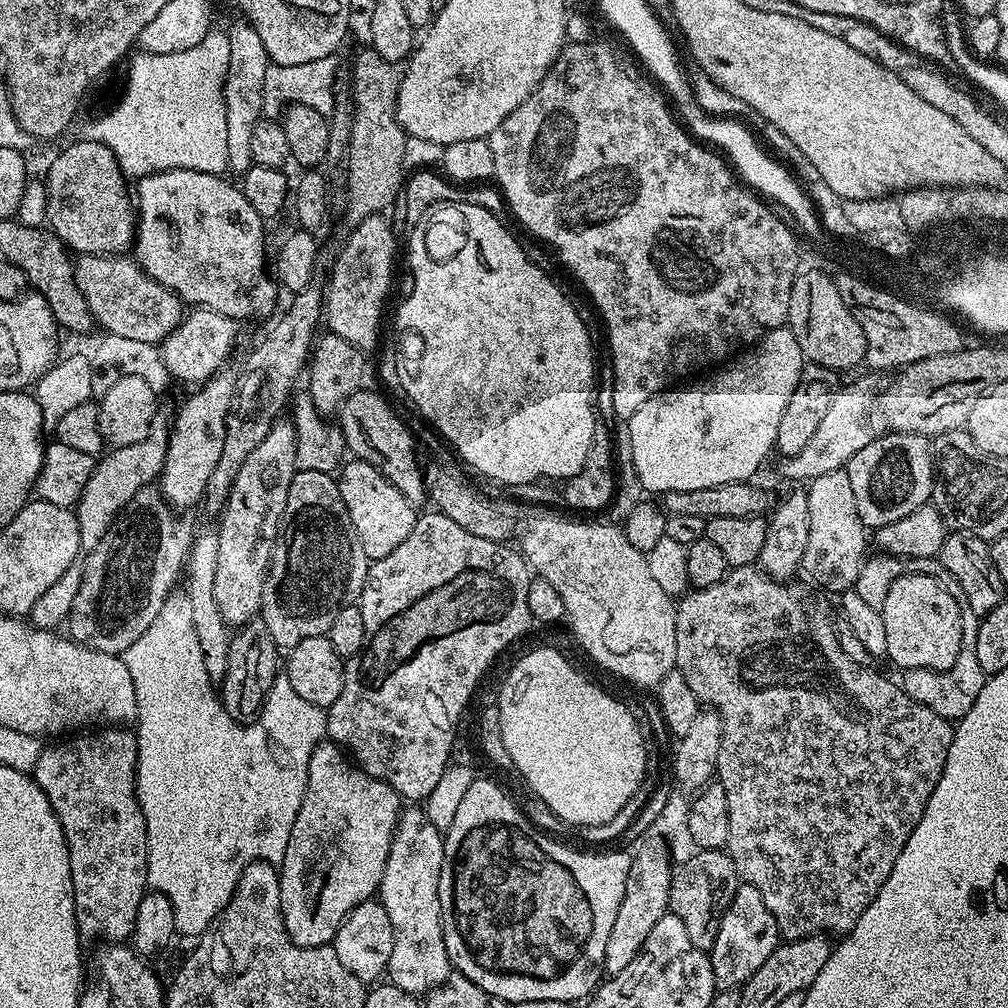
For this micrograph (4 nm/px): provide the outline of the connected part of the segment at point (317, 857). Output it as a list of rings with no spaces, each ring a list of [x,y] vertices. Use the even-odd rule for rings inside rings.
[[[321,742],[308,763],[306,794],[294,818],[294,830],[290,830],[290,842],[286,846],[286,854],[278,861],[281,881],[348,880],[349,909],[358,907],[364,900],[373,899],[380,890],[382,870],[386,870],[390,842],[396,833],[396,822],[400,818],[401,811],[402,797],[386,782],[362,771],[349,759],[345,749],[340,745]]]

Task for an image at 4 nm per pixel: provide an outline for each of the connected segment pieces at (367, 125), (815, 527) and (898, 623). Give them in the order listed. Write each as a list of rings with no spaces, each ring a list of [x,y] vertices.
[[[371,46],[356,56],[356,69],[352,72],[352,133],[346,149],[348,164],[348,216],[355,222],[365,216],[383,213],[392,203],[397,203],[406,180],[403,164],[403,146],[406,139],[404,127],[396,117],[396,99],[404,68],[391,64]]]
[[[842,468],[830,470],[830,474],[822,474],[819,478],[811,480],[807,485],[806,491],[810,502],[810,538],[806,538],[803,571],[805,573],[808,571],[817,580],[815,583],[825,593],[836,592],[835,594],[843,594],[855,589],[858,574],[862,570],[866,553],[869,551],[869,549],[867,550],[868,544],[870,548],[870,540],[869,537],[868,540],[864,537],[866,529],[862,518],[858,518],[858,506],[854,506],[854,489],[850,487],[850,478],[847,471]]]
[[[911,570],[905,571],[904,576],[895,580],[887,594],[882,597],[882,611],[886,622],[887,659],[893,660],[900,670],[929,668],[935,672],[945,672],[947,668],[954,666],[960,648],[964,645],[962,604],[957,597],[946,594],[946,590],[938,586],[934,577]]]

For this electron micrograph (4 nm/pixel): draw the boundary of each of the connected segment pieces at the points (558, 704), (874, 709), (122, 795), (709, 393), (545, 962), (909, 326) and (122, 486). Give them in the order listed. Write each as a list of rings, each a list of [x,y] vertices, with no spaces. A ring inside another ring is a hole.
[[[536,648],[533,652],[528,652],[512,669],[508,672],[508,677],[504,680],[504,685],[500,688],[500,697],[498,697],[500,705],[500,721],[502,722],[502,742],[506,742],[506,750],[510,750],[510,758],[512,759],[511,767],[520,771],[520,776],[536,791],[536,796],[557,816],[560,820],[565,820],[571,826],[594,826],[602,822],[610,822],[610,818],[614,818],[614,814],[618,814],[618,810],[622,810],[622,806],[626,806],[626,802],[630,802],[630,798],[634,798],[636,792],[641,791],[642,785],[645,783],[650,757],[644,749],[644,739],[640,733],[640,725],[637,717],[632,717],[632,712],[624,704],[619,704],[614,697],[608,692],[603,692],[600,688],[595,688],[566,657],[560,652],[555,652],[552,648]]]
[[[747,564],[741,568],[729,570],[722,578],[722,582],[714,582],[714,586],[706,586],[705,588],[689,591],[687,594],[679,597],[676,604],[675,671],[680,672],[686,678],[686,682],[690,685],[690,690],[694,690],[694,694],[700,700],[701,705],[716,711],[722,722],[722,750],[718,750],[716,776],[718,777],[718,783],[726,790],[726,802],[730,806],[730,838],[726,845],[726,851],[734,862],[736,872],[740,875],[741,881],[745,884],[754,885],[758,890],[758,894],[762,894],[762,902],[766,902],[770,914],[774,914],[774,918],[778,922],[778,930],[785,941],[805,940],[807,936],[819,936],[821,934],[831,934],[833,937],[843,938],[848,935],[850,930],[854,930],[854,926],[858,922],[858,918],[862,918],[866,906],[870,906],[870,902],[874,902],[878,890],[882,890],[886,878],[890,878],[890,870],[894,870],[894,862],[898,862],[898,854],[902,854],[906,842],[910,842],[910,834],[914,834],[914,826],[918,826],[918,822],[926,810],[926,802],[930,802],[930,794],[934,794],[934,786],[938,786],[938,778],[942,778],[944,773],[946,758],[948,757],[954,731],[953,725],[949,720],[934,714],[934,710],[926,710],[926,706],[914,702],[914,698],[910,698],[897,681],[895,684],[894,681],[887,680],[884,676],[879,676],[874,670],[875,667],[859,664],[854,662],[854,658],[848,657],[842,651],[842,646],[836,637],[836,620],[834,615],[832,616],[831,610],[828,609],[827,602],[823,600],[825,597],[815,587],[812,587],[813,589],[807,588],[804,584],[796,583],[775,580],[774,577],[768,576],[759,567]]]
[[[104,726],[61,739],[64,740],[61,744],[52,744],[49,748],[47,745],[30,773],[42,794],[46,794],[66,838],[76,903],[76,929],[81,937],[104,940],[100,942],[124,942],[131,937],[138,902],[142,902],[148,888],[146,818],[136,797],[136,738],[124,728],[127,727]]]
[[[785,326],[770,330],[747,350],[741,351],[731,362],[725,363],[723,367],[716,370],[721,370],[721,372],[713,371],[711,373],[711,375],[713,374],[713,384],[685,383],[683,386],[673,386],[663,392],[654,394],[654,398],[650,398],[645,404],[638,406],[638,410],[634,410],[634,414],[626,421],[628,448],[632,451],[632,468],[636,471],[641,486],[648,492],[663,494],[670,490],[702,490],[705,486],[722,486],[726,482],[751,481],[753,479],[752,475],[763,466],[764,459],[770,454],[773,455],[776,439],[778,438],[778,422],[782,422],[782,414],[790,402],[790,394],[794,394],[794,386],[798,386],[805,367],[806,361],[802,354],[802,346],[798,346],[798,338],[794,338],[791,328]]]
[[[473,779],[470,790],[466,790],[462,803],[454,813],[454,822],[443,833],[444,861],[442,874],[438,882],[438,898],[442,902],[442,926],[444,927],[444,941],[448,963],[459,975],[470,978],[474,986],[494,1000],[514,1002],[518,1006],[526,1002],[539,1000],[571,1000],[583,1001],[591,997],[605,975],[604,959],[606,958],[606,942],[610,939],[610,930],[614,930],[614,917],[618,915],[618,906],[622,902],[622,894],[626,890],[626,878],[632,865],[632,856],[624,852],[595,851],[575,852],[556,840],[551,840],[544,832],[539,832],[526,817],[520,813],[520,808],[495,784],[492,780]]]
[[[837,275],[835,282],[838,294],[842,294],[842,302],[846,302],[846,310],[850,310],[858,326],[862,326],[862,334],[866,334],[865,365],[899,370],[919,360],[954,354],[965,347],[964,336],[955,319],[947,320],[947,315],[931,307],[921,306],[903,295],[854,275]]]
[[[157,410],[149,424],[148,433],[140,442],[134,442],[132,447],[113,447],[107,455],[95,461],[90,482],[86,482],[80,502],[74,508],[78,518],[81,549],[91,550],[102,539],[104,531],[109,528],[116,516],[132,501],[134,494],[149,487],[159,477],[164,469],[169,431],[169,413],[167,416],[163,410]]]

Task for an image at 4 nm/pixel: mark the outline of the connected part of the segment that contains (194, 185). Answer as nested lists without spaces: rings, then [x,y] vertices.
[[[173,168],[170,171],[155,172],[149,176],[139,177],[134,184],[134,204],[138,209],[136,239],[134,241],[134,259],[140,265],[141,270],[151,280],[166,286],[185,303],[192,306],[199,306],[203,309],[214,310],[237,322],[242,322],[244,318],[258,318],[268,315],[274,308],[278,286],[275,279],[271,276],[269,267],[268,270],[266,268],[265,221],[262,220],[259,214],[255,213],[254,206],[247,201],[244,192],[237,185],[234,187],[224,179],[225,177],[221,175],[210,175],[202,171],[182,170],[181,168]]]

